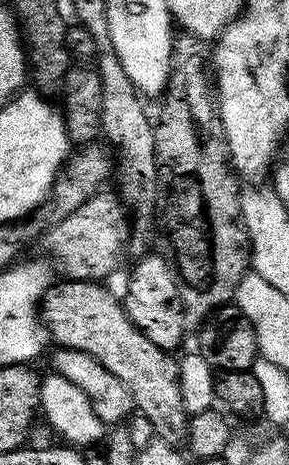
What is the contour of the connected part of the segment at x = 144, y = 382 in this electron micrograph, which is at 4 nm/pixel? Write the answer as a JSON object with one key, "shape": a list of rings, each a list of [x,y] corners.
{"shape":[[[85,279],[61,281],[55,281],[44,292],[40,303],[40,319],[50,333],[53,345],[64,350],[88,352],[92,360],[104,364],[104,368],[108,368],[108,372],[112,372],[112,376],[116,376],[120,384],[128,388],[134,401],[134,410],[142,413],[150,421],[151,428],[158,433],[155,434],[157,441],[166,442],[169,446],[185,447],[190,420],[184,402],[181,400],[179,359],[171,351],[152,344],[152,340],[148,340],[148,336],[144,336],[144,332],[140,332],[140,328],[132,324],[121,301],[117,297],[113,298],[109,290],[102,287],[101,283]]]}

